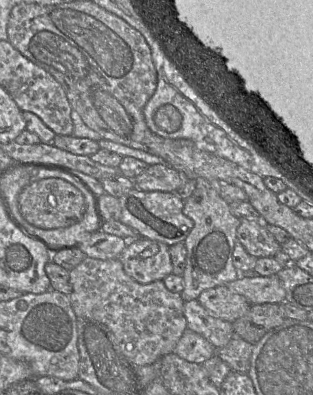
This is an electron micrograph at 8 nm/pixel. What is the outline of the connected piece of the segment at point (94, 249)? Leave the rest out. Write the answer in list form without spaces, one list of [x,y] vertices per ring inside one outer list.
[[[100,229],[84,238],[78,247],[87,257],[95,259],[118,259],[126,247],[125,241],[116,236],[107,234]]]

